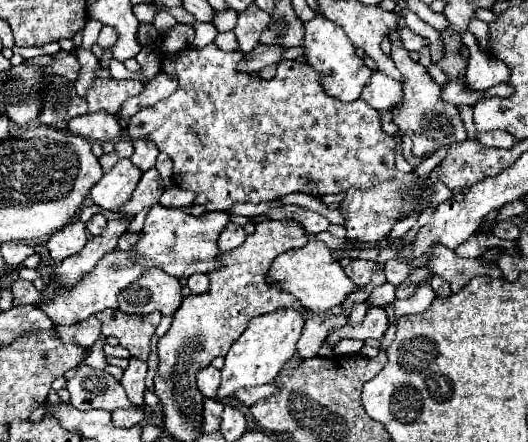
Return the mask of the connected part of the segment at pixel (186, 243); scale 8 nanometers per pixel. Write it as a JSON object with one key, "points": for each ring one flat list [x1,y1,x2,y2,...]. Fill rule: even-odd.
{"points":[[155,205,147,215,143,235,137,241,135,249,123,253,113,249,103,257,87,277,81,277,75,285,55,291,55,297,47,301,41,297,41,303,35,307,43,309,55,325,73,325,75,321,83,321,89,315,95,315,103,309,119,309,119,293,133,281,141,277,151,267,163,269,173,277,191,277,195,273,209,273,221,265,217,239,223,227,229,223,229,215,223,211,207,213,203,217,193,217,183,209,169,209,163,205]]}

